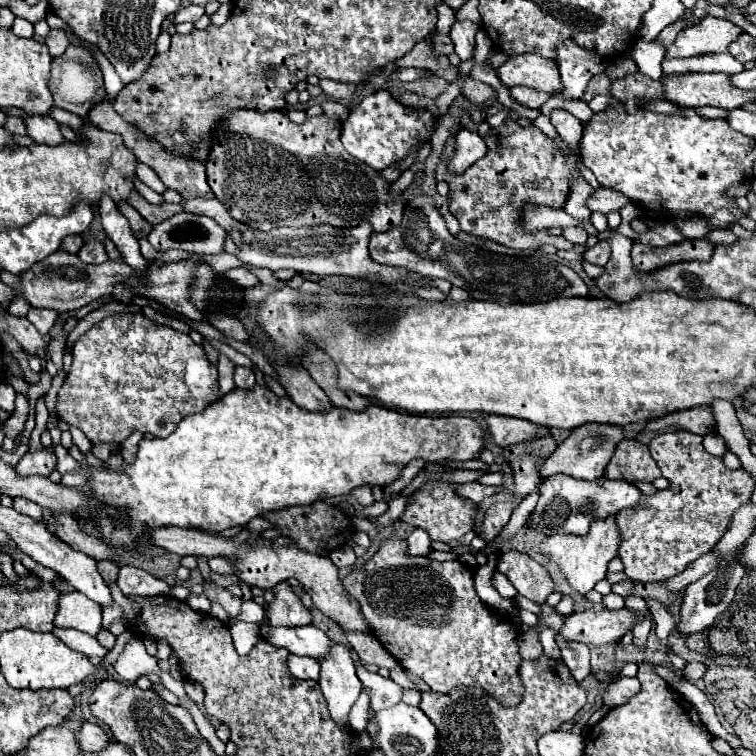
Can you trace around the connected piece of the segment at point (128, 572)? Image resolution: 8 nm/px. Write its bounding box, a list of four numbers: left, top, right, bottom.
[118,566,172,596]

